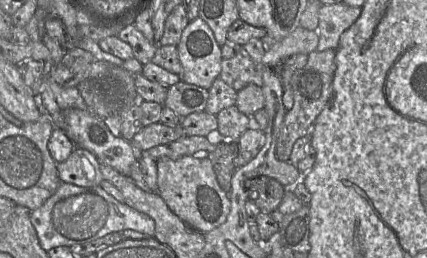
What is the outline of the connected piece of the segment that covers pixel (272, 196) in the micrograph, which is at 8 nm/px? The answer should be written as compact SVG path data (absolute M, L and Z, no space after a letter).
M253 175L246 182L247 199L252 201L261 213L276 213L287 189L276 179L266 175Z

